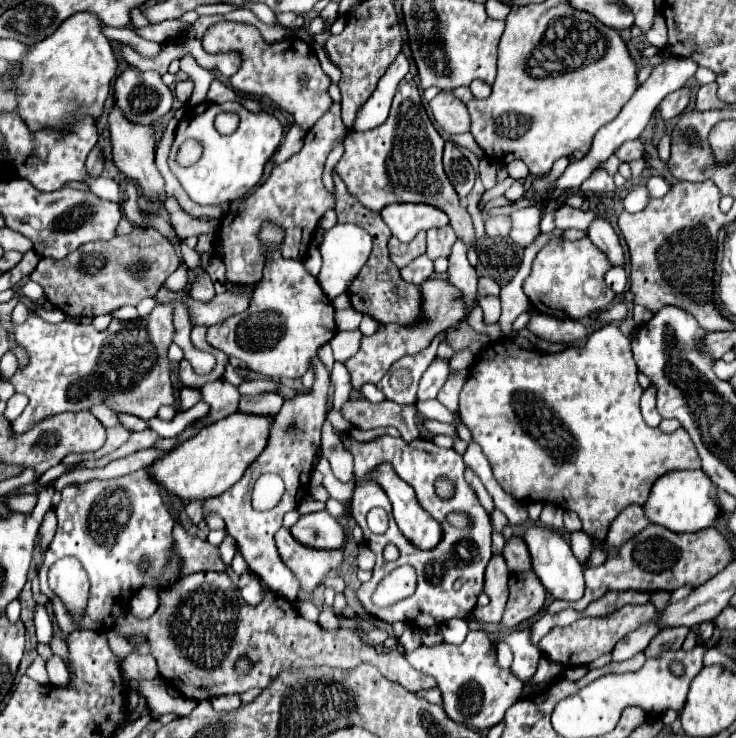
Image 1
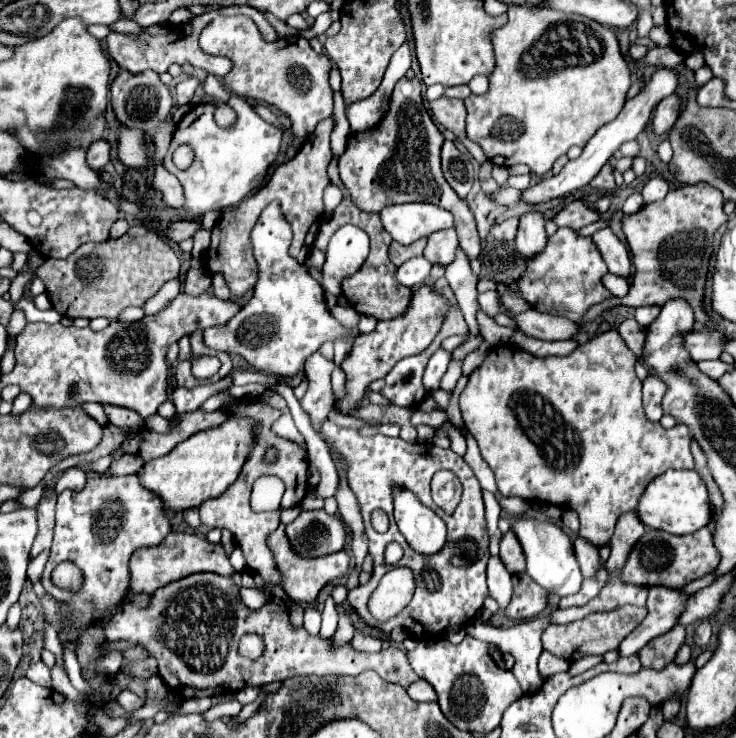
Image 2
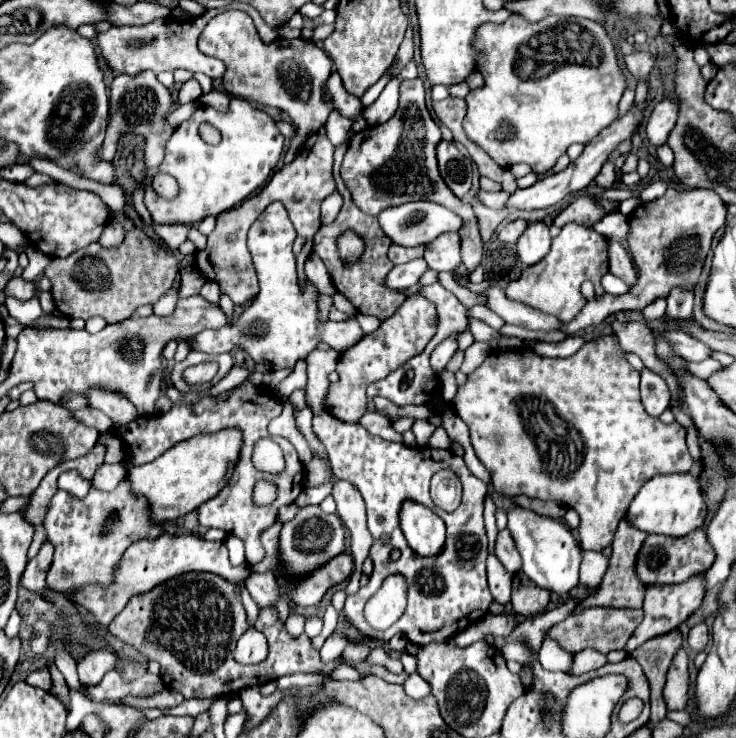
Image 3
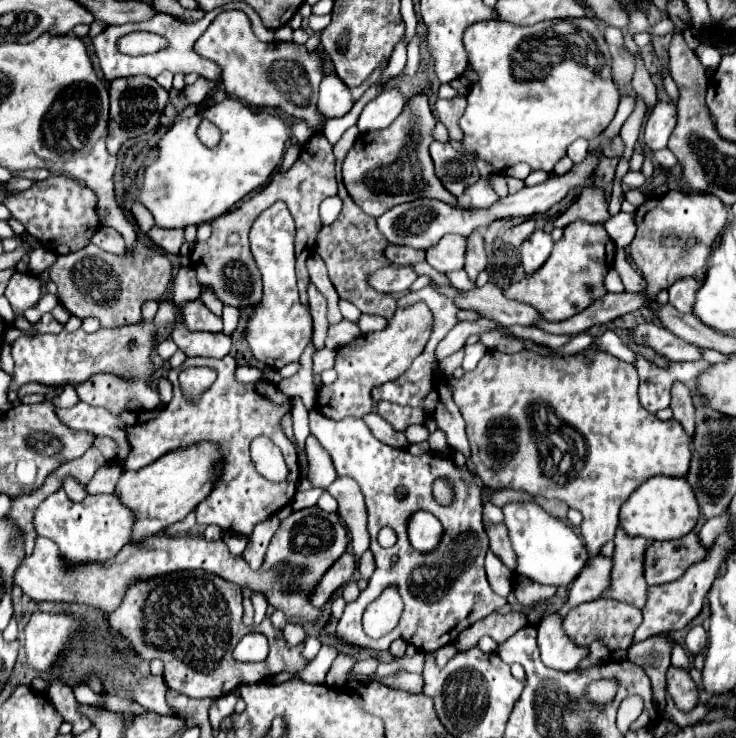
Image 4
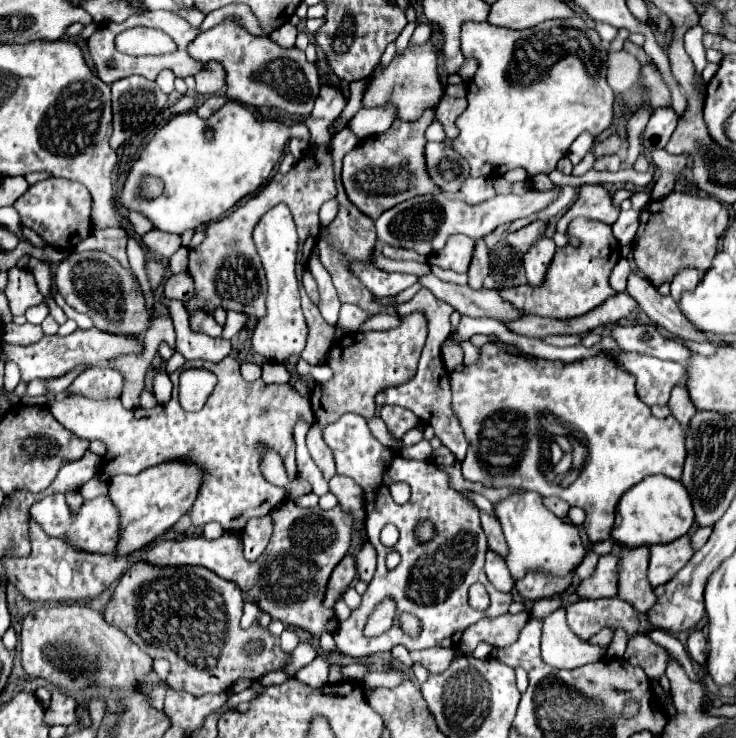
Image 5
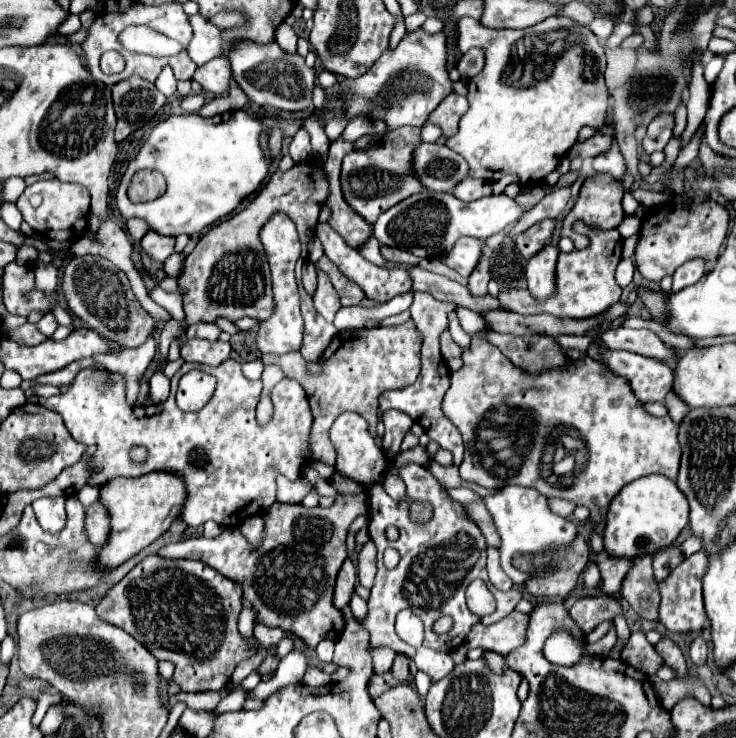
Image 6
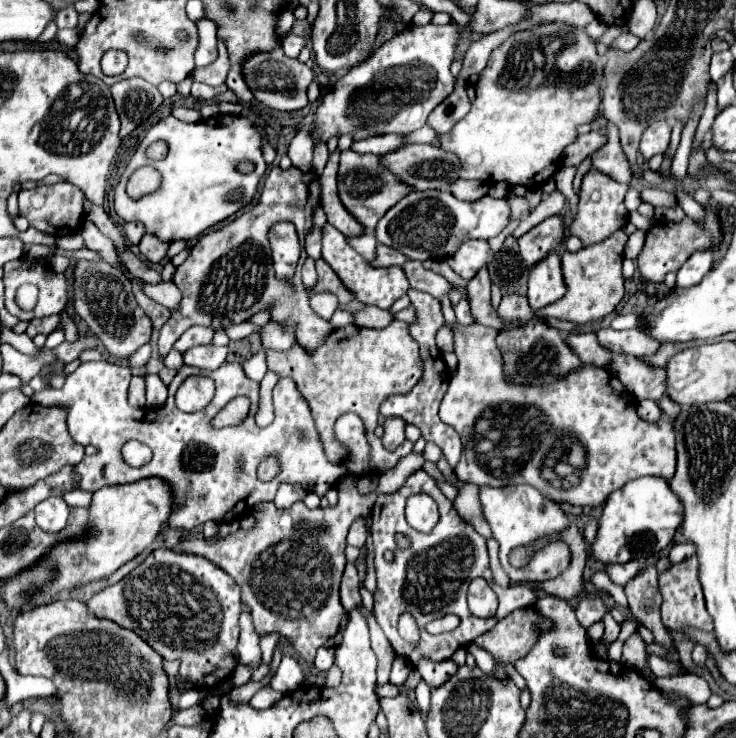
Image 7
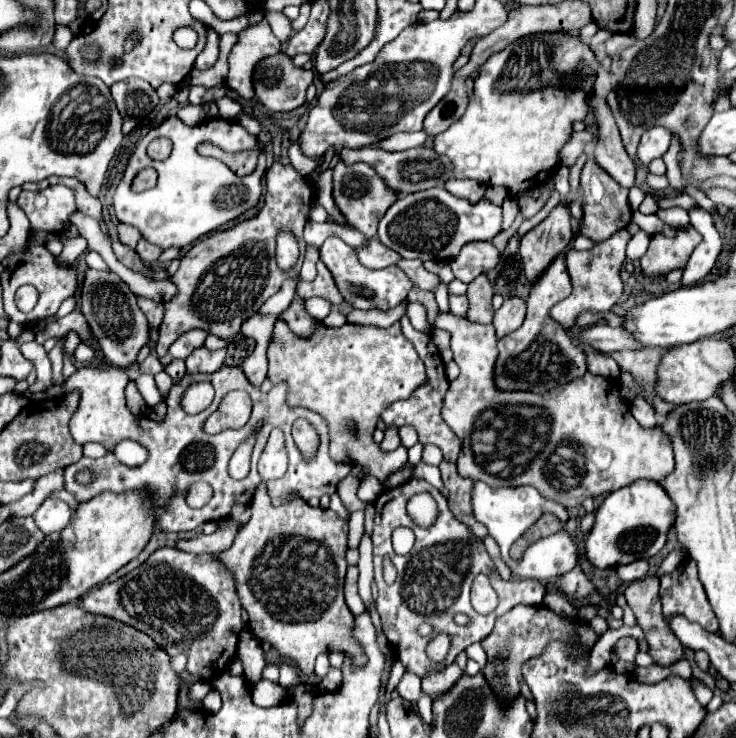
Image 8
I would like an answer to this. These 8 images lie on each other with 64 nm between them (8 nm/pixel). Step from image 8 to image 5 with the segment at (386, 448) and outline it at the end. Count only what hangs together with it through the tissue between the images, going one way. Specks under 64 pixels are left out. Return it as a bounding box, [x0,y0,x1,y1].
[380,406,420,440]

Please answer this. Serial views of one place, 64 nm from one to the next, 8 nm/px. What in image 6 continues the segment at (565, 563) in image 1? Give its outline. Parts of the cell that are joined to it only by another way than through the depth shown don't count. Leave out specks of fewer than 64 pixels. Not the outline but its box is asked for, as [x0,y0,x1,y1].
[484,486,576,584]

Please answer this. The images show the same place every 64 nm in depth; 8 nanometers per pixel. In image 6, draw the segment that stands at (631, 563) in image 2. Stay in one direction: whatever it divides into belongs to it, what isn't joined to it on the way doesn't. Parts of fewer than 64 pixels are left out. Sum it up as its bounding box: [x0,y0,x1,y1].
[654,544,684,582]

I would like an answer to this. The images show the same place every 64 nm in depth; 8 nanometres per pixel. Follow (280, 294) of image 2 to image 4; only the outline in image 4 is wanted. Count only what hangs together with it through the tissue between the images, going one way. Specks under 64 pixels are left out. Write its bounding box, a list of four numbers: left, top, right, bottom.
[172,202,360,368]

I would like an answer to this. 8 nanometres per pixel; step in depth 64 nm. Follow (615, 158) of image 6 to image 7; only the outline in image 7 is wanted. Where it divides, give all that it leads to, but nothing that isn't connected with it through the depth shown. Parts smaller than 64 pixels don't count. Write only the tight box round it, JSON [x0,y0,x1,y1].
[592,122,632,184]

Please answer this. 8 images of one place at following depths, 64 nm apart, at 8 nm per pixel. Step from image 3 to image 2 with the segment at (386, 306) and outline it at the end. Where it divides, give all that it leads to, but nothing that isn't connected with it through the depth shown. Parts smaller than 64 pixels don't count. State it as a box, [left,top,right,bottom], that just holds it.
[314,156,412,320]

